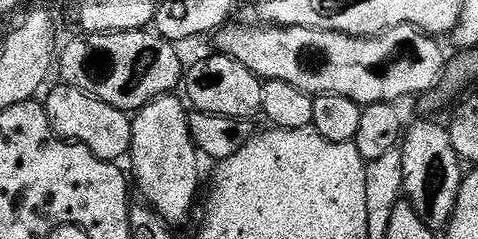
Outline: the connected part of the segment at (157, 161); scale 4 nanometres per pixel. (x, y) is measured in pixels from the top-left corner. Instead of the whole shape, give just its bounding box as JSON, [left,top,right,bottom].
[130,95,202,223]

